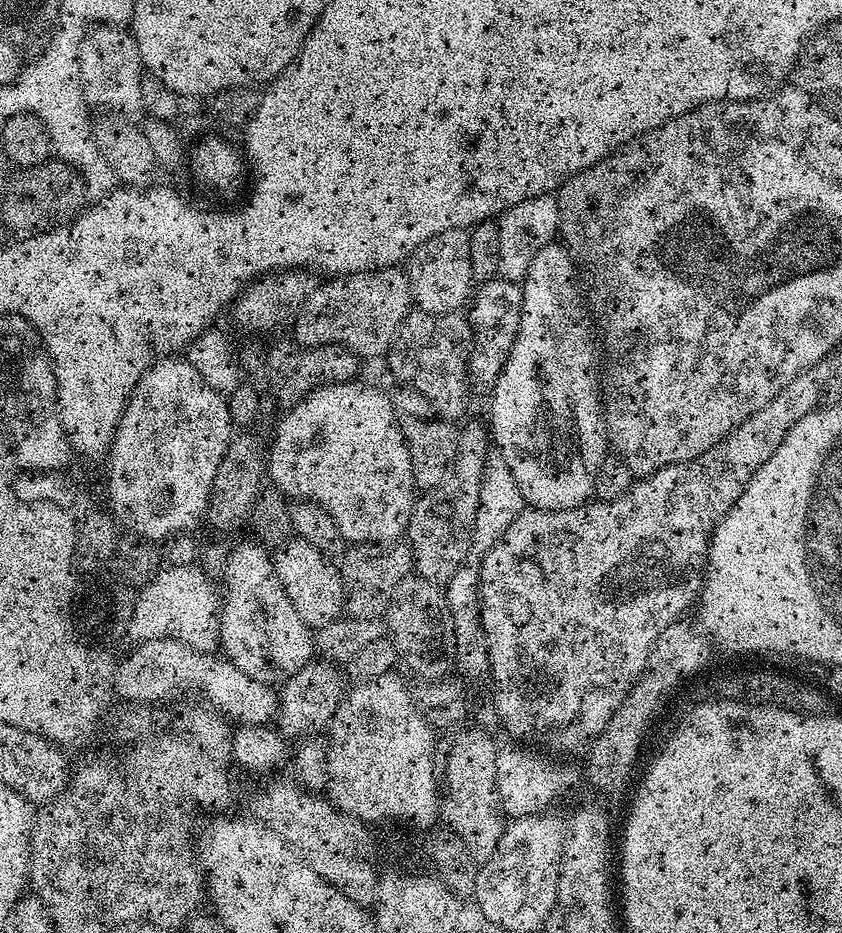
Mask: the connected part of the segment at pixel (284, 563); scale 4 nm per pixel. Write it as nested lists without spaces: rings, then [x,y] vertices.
[[[293,538],[275,553],[274,563],[278,578],[282,582],[282,590],[286,590],[286,598],[294,602],[298,618],[302,618],[302,622],[309,629],[320,629],[342,616],[344,591],[340,569],[327,555],[318,551],[310,542]]]

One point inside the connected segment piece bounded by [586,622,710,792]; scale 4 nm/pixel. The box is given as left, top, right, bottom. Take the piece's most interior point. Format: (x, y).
(680, 652)

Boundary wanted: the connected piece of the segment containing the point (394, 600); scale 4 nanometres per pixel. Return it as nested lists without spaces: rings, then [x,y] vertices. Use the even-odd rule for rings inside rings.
[[[415,572],[402,578],[390,598],[384,621],[397,657],[402,664],[408,664],[417,677],[423,680],[441,680],[453,671],[455,664],[448,660],[448,652],[456,652],[454,620],[444,591],[439,585]]]

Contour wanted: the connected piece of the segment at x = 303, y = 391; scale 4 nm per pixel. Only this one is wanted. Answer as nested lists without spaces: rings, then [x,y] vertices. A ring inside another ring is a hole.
[[[291,339],[280,340],[268,352],[268,384],[272,387],[272,396],[281,404],[281,409],[293,408],[298,402],[302,402],[306,396],[327,384],[344,384],[348,380],[356,380],[356,371],[362,366],[356,355],[338,345],[320,345],[313,348],[305,348],[303,345],[293,342]]]

